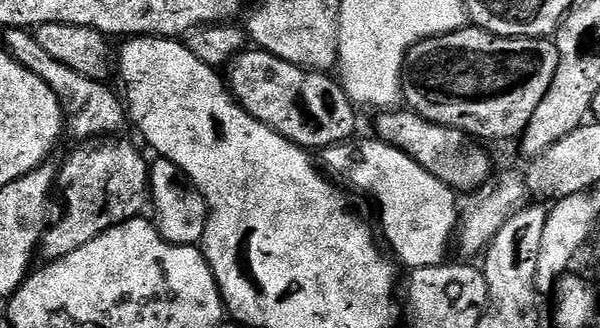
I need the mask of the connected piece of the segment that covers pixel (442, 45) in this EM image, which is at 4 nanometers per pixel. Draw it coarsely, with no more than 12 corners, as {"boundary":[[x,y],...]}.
{"boundary":[[466,27],[407,51],[412,112],[470,138],[525,132],[556,40]]}

